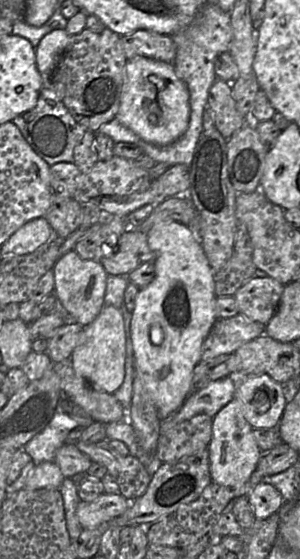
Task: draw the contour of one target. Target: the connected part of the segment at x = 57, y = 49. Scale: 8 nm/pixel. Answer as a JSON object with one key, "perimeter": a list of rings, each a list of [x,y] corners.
{"perimeter":[[[65,29],[53,30],[46,34],[35,48],[36,65],[43,78],[44,85],[45,80],[50,78],[56,68],[69,39],[70,35]]]}

